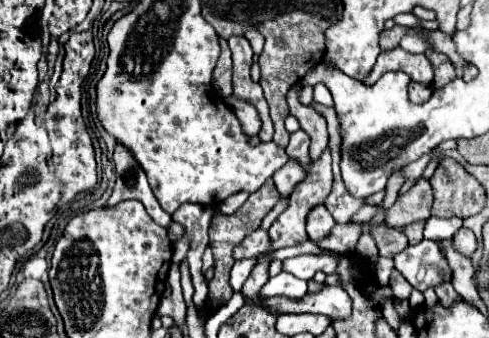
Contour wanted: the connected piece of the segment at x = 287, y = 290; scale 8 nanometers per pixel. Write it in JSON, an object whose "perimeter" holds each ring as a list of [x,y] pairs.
{"perimeter":[[[279,273],[277,277],[271,277],[267,285],[261,289],[259,297],[275,297],[275,295],[285,295],[293,299],[301,299],[307,293],[307,281],[301,281],[293,277],[291,273]]]}

